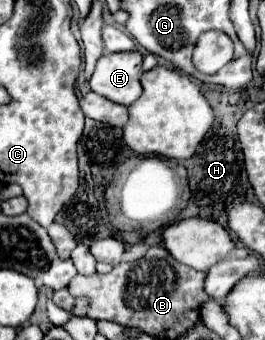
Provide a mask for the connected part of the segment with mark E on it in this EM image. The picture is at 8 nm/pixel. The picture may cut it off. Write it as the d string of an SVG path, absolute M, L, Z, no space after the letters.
M138 51L126 53L104 53L90 79L94 93L106 97L108 101L120 105L132 105L140 93L142 75L142 55Z

